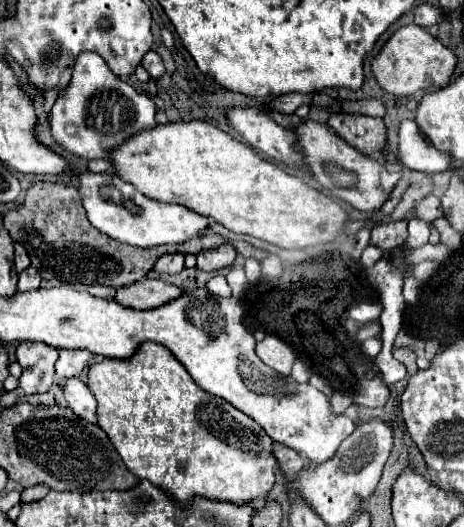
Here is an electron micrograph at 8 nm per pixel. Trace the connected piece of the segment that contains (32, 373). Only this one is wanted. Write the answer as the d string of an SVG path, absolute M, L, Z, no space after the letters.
M24 341L16 349L16 357L22 365L22 377L18 389L18 397L28 393L46 393L54 383L54 363L58 359L58 349L48 347L46 343Z

